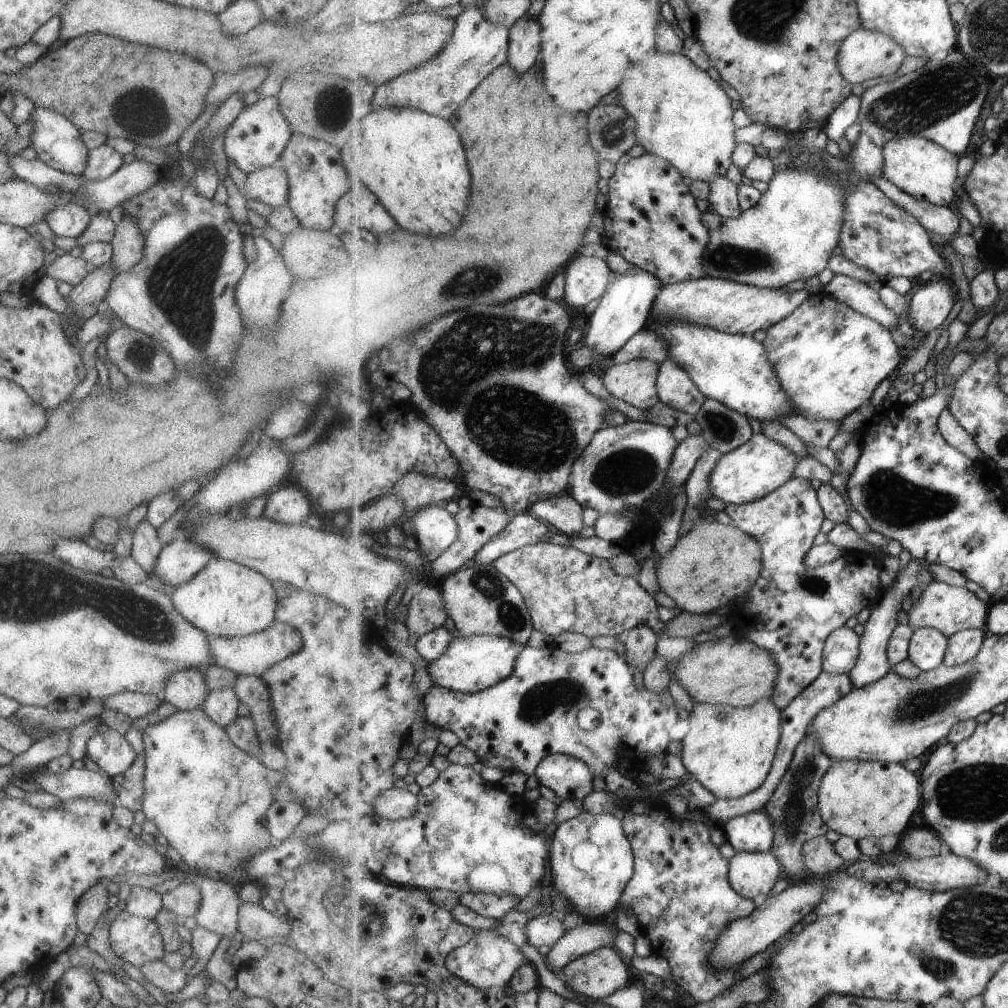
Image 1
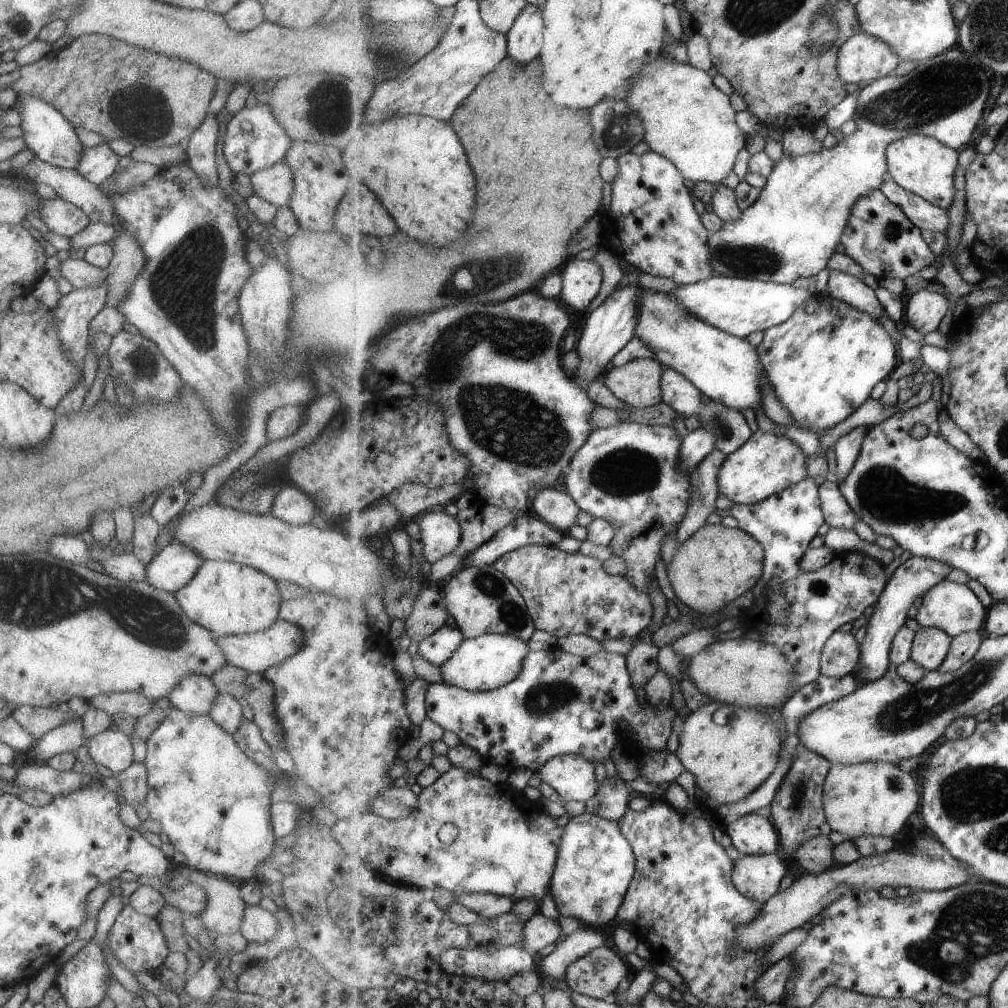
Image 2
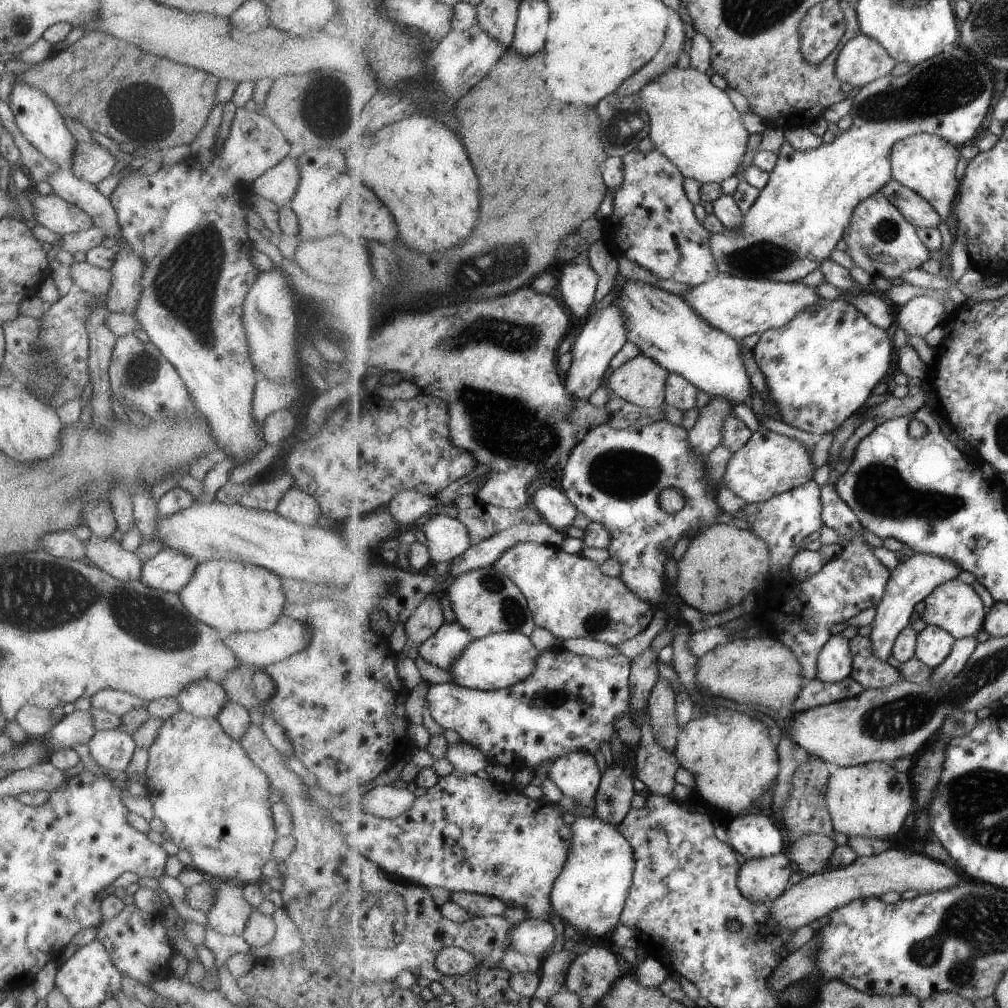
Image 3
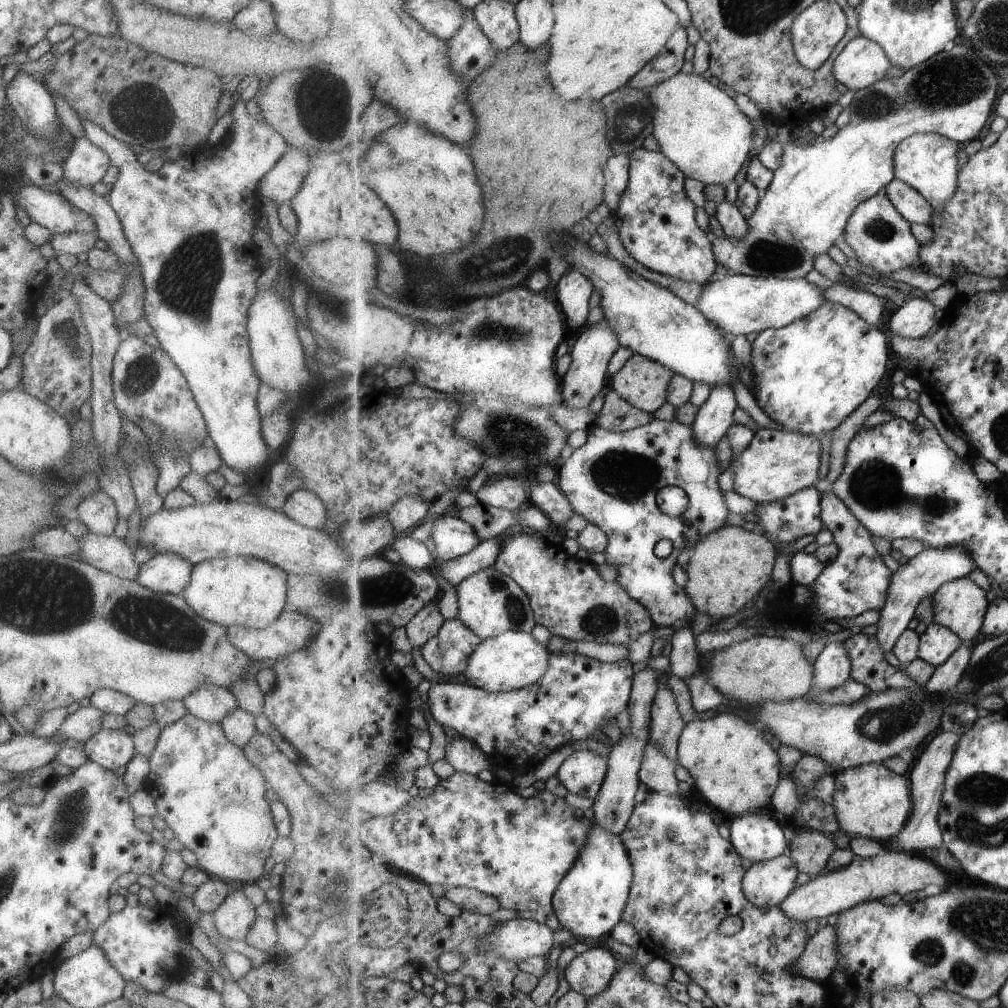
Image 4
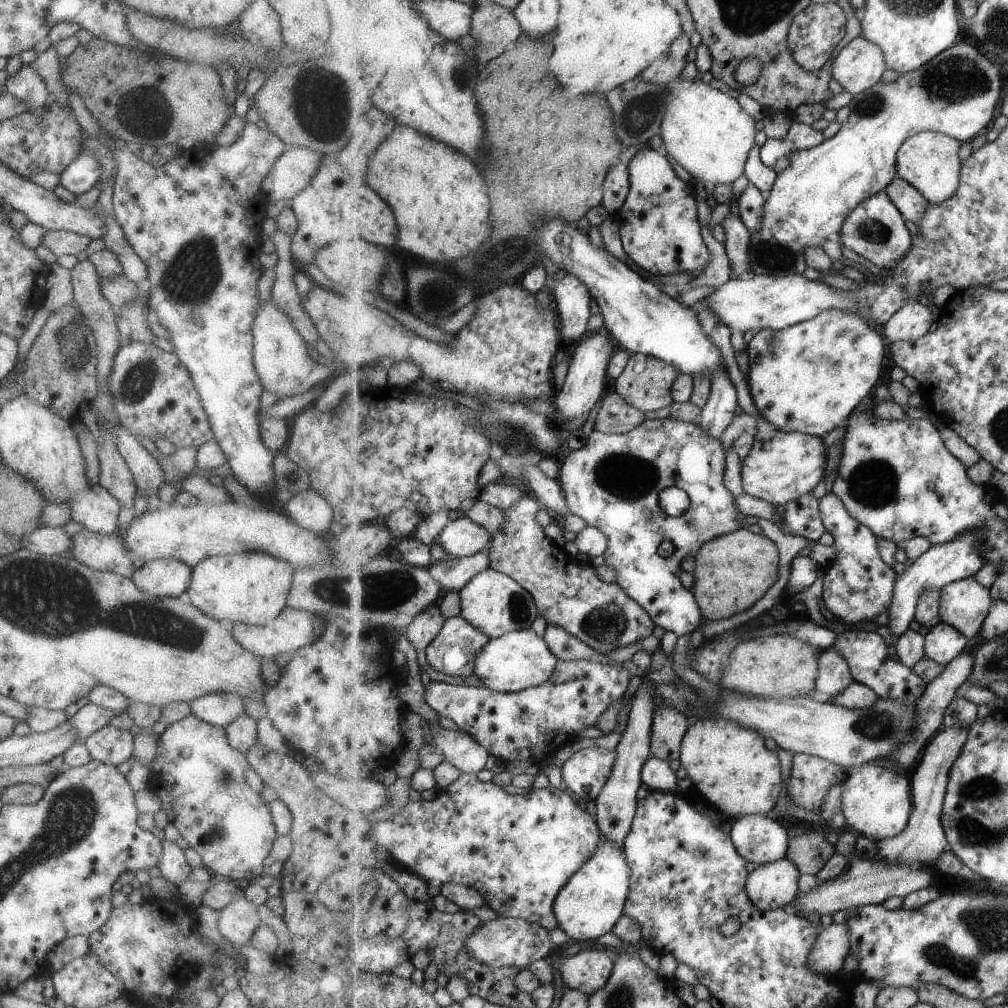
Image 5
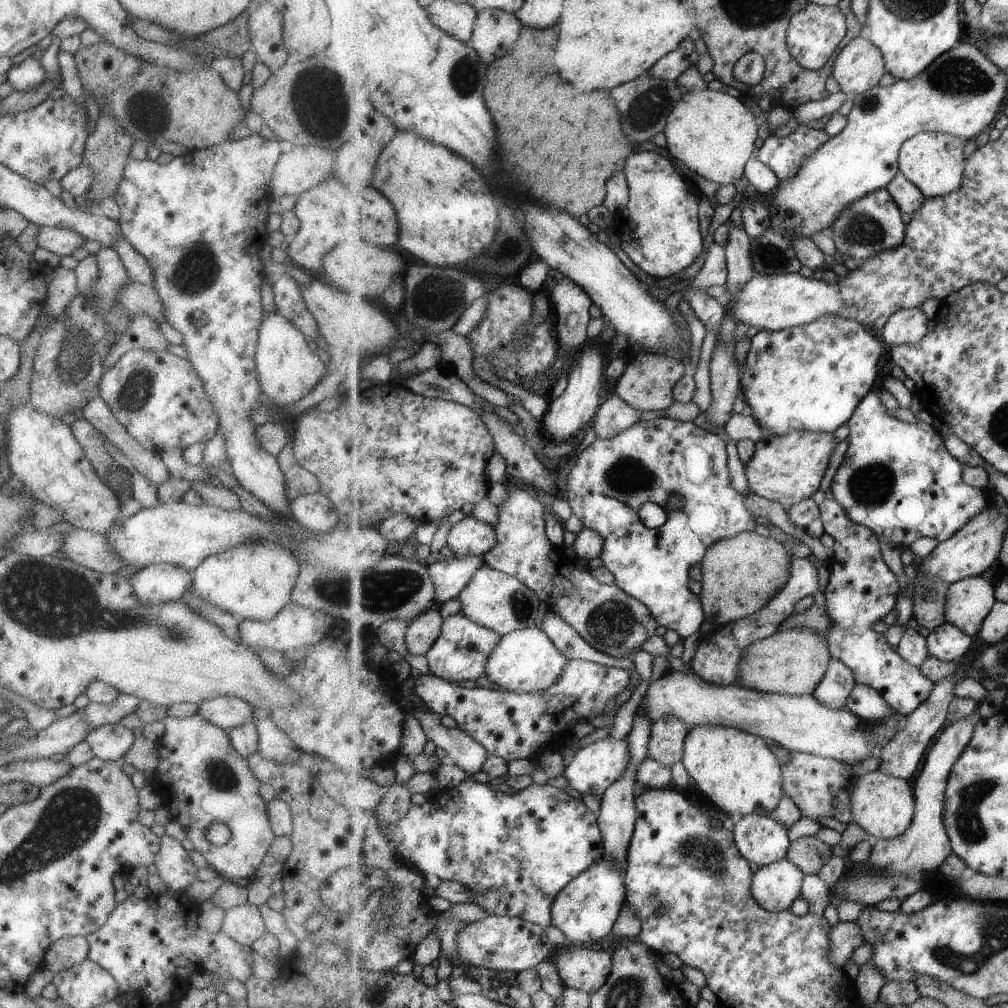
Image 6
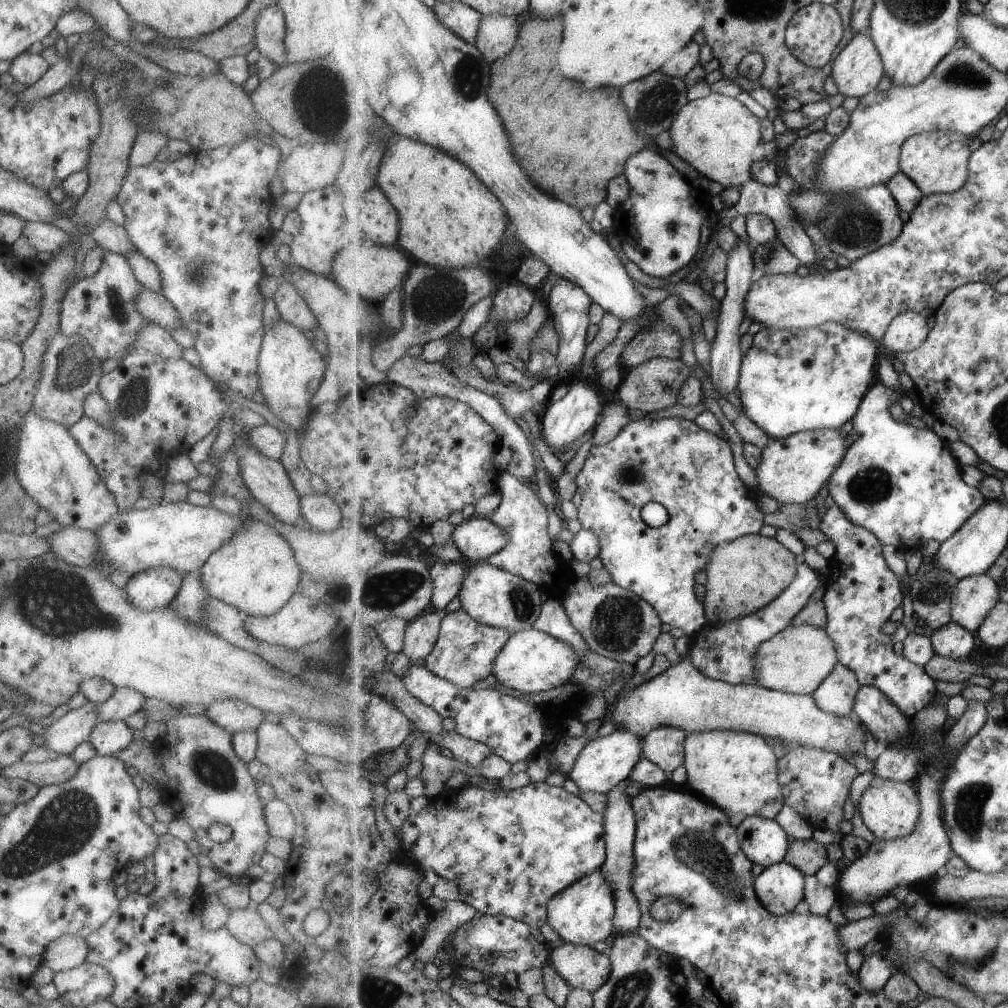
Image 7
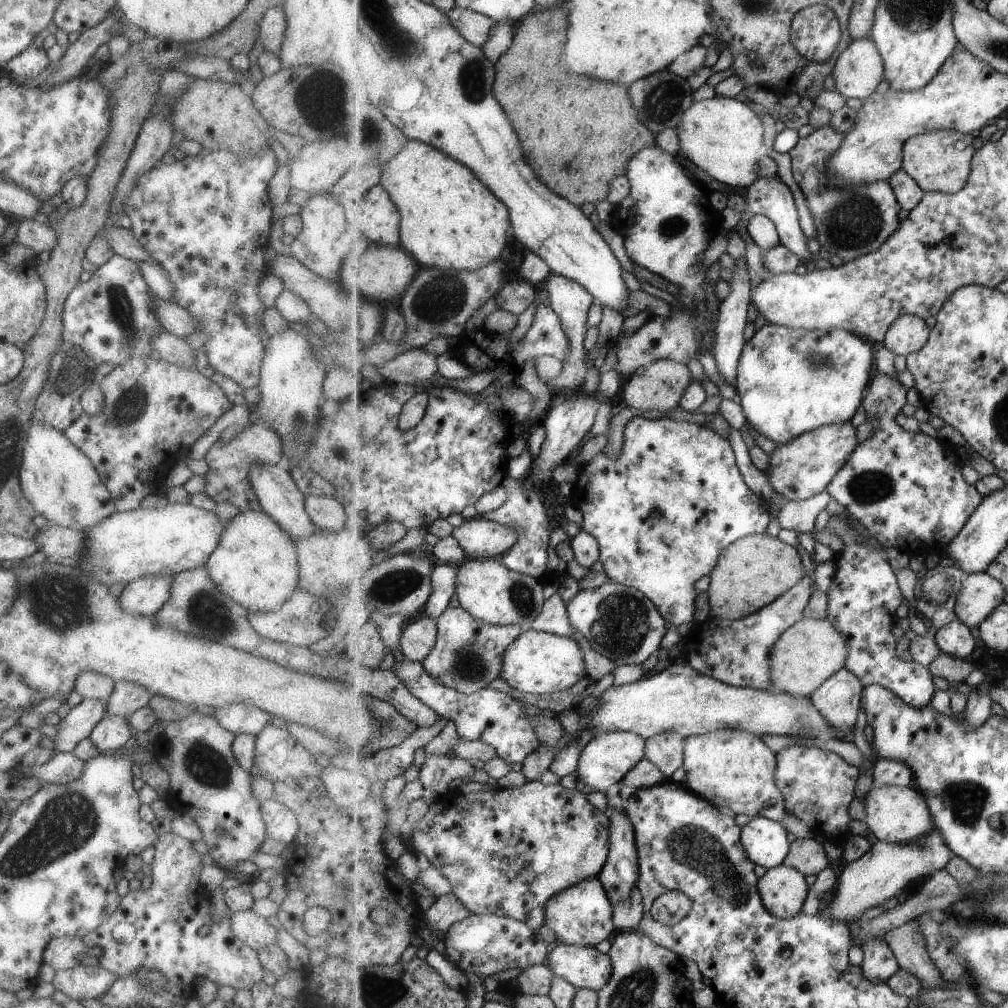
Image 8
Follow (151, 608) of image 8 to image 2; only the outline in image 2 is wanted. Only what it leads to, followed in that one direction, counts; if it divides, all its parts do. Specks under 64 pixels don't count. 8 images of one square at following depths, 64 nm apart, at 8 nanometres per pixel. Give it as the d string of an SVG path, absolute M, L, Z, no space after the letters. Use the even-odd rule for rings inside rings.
M171 541L145 564L145 581L153 588L174 594L191 580L203 561L193 550Z

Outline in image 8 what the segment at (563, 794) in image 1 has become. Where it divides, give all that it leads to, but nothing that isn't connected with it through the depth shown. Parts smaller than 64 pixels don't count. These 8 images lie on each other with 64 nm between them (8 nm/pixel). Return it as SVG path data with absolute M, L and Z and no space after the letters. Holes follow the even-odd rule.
M615 731L594 737L582 750L577 780L589 786L590 790L606 791L617 784L631 772L639 762L646 758L647 739L634 732Z

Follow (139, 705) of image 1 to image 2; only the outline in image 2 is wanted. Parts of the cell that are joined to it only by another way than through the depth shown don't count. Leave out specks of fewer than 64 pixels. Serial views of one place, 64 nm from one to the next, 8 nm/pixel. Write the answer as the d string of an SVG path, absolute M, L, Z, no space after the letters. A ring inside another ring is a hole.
M105 692L97 694L89 700L89 704L107 712L107 714L127 714L135 718L147 714L153 707L153 700L145 698L142 694L136 692Z

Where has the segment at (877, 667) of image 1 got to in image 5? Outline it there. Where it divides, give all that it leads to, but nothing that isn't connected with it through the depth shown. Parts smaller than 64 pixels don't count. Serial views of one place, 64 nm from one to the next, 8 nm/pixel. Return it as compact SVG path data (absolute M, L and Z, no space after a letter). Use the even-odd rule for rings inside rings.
M980 530L966 533L965 535L959 536L955 541L933 545L930 550L925 552L923 557L906 564L905 570L899 573L898 580L894 587L894 596L891 605L887 610L889 616L887 627L893 637L898 640L905 632L907 632L909 626L911 626L911 622L916 620L919 598L927 592L927 590L943 589L946 585L977 575L977 572L979 572L979 570L987 563L982 556L982 540L983 538L980 534Z

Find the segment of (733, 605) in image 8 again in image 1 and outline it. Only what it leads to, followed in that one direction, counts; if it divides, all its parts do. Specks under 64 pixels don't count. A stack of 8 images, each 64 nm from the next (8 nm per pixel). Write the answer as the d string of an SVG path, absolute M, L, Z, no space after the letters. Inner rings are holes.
M701 519L658 563L655 573L660 591L683 611L709 613L745 595L757 583L763 567L762 545L737 526Z

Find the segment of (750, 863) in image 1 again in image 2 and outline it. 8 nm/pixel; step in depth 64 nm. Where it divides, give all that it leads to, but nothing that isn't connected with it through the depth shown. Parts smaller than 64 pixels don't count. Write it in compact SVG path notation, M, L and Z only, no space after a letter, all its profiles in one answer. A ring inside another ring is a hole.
M781 852L766 855L745 855L736 862L733 881L739 892L751 900L763 898L766 903L779 894L779 884L792 864Z

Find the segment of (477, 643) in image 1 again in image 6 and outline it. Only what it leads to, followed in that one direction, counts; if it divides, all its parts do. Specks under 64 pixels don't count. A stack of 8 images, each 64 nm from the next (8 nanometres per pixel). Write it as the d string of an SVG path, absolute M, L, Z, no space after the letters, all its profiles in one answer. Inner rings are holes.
M536 627L521 629L507 636L493 648L485 664L485 675L499 688L516 692L539 692L553 686L563 670L567 668L569 658L559 652L555 642L551 642L547 632Z

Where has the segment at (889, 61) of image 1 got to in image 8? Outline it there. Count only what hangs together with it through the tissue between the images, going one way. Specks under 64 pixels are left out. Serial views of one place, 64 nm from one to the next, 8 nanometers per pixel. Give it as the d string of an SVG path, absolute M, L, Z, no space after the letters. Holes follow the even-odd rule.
M870 37L854 40L839 56L832 77L836 91L846 100L866 101L886 80L884 60L877 43Z

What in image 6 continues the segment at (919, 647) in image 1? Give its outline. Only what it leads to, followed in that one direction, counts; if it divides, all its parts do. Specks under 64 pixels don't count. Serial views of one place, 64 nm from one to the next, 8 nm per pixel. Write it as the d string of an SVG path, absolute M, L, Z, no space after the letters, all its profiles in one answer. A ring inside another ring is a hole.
M945 622L930 632L928 642L931 656L945 661L959 661L969 652L973 638L959 626Z

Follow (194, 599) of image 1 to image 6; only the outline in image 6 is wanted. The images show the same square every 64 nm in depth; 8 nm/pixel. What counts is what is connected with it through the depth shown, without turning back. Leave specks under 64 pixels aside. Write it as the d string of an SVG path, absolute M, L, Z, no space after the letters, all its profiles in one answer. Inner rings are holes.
M245 542L205 558L191 571L190 590L196 598L231 617L266 622L290 602L300 565L283 546L273 542Z

